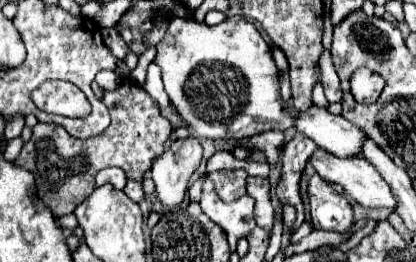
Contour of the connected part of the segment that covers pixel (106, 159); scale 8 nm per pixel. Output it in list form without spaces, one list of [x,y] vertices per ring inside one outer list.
[[[122,80],[120,86],[116,90],[102,90],[102,102],[112,102],[112,122],[110,126],[104,130],[104,134],[98,134],[96,138],[88,138],[88,140],[78,140],[72,138],[62,126],[56,124],[42,124],[38,122],[32,128],[32,138],[30,142],[24,144],[20,156],[16,158],[16,164],[24,166],[26,170],[32,170],[36,176],[36,188],[38,188],[38,196],[52,208],[52,212],[56,214],[56,218],[74,212],[74,208],[88,198],[88,194],[92,194],[92,190],[96,188],[94,184],[94,176],[108,166],[120,166],[128,178],[132,180],[142,180],[144,172],[150,170],[152,160],[158,158],[164,152],[164,144],[168,142],[170,134],[172,134],[172,126],[170,122],[160,114],[158,102],[144,90],[140,88],[136,82],[132,80]]]

